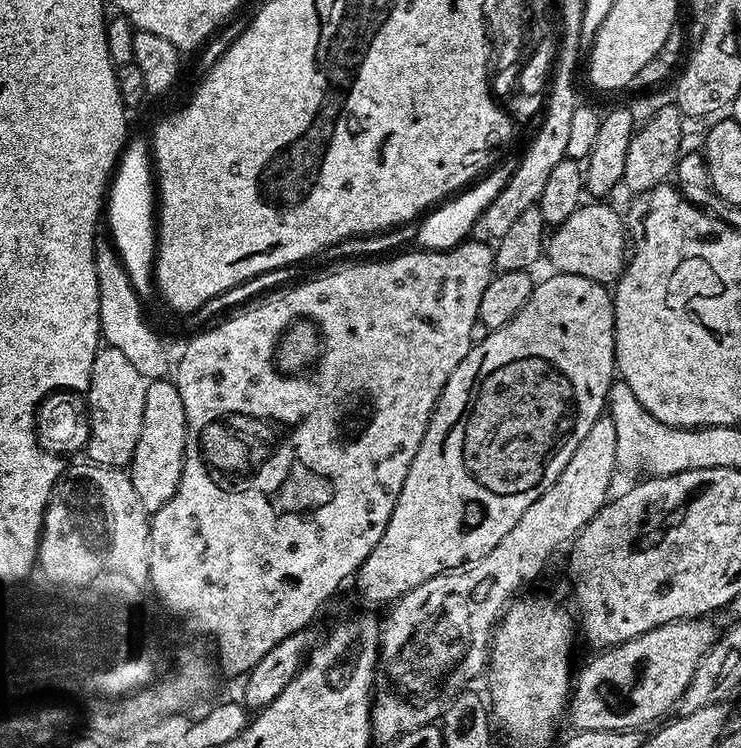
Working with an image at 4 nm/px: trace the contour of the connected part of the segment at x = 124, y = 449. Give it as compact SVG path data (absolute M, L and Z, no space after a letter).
M104 346L94 358L94 366L90 370L90 382L86 399L88 401L88 443L87 459L93 464L101 464L103 468L119 468L131 465L134 446L138 446L138 434L142 434L142 410L146 410L146 390L149 381L145 380L122 350Z

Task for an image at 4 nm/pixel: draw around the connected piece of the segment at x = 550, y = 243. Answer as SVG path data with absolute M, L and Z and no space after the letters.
M584 202L581 203L580 208L578 210L574 210L574 214L570 214L570 218L566 218L566 222L562 222L561 224L555 225L554 231L556 232L547 237L546 240L546 260L549 260L552 263L551 271L553 273L565 272L566 274L578 274L579 276L585 276L586 278L590 278L594 282L598 282L599 284L603 284L605 286L615 285L616 281L620 279L621 274L624 272L625 263L630 255L630 237L626 231L626 220L623 215L620 216L615 212L614 209L611 208L610 205L604 204L608 202Z

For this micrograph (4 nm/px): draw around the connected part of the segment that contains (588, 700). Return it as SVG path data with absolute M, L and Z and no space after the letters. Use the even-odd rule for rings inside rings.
M708 618L675 620L614 648L597 651L596 657L575 675L566 709L567 723L572 723L577 732L632 732L663 721L669 715L667 712L679 705L702 658L718 639L718 631L710 621Z

